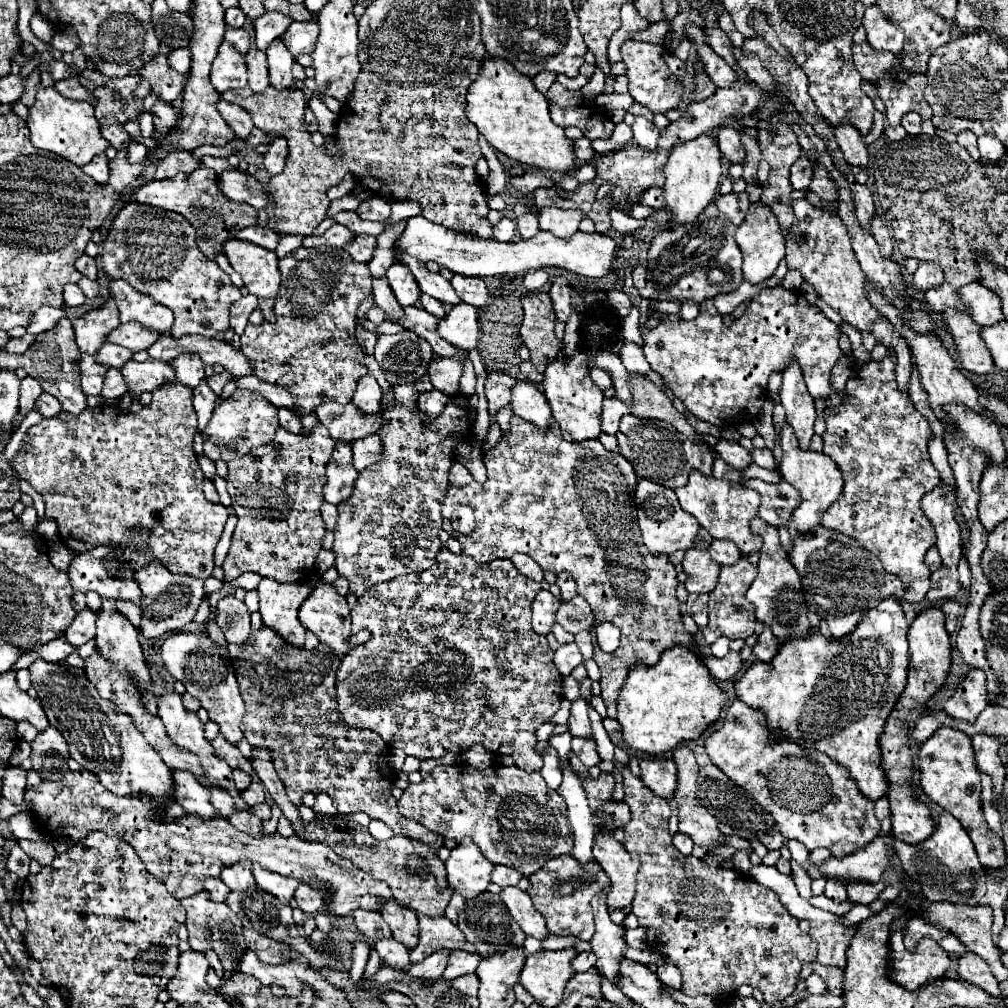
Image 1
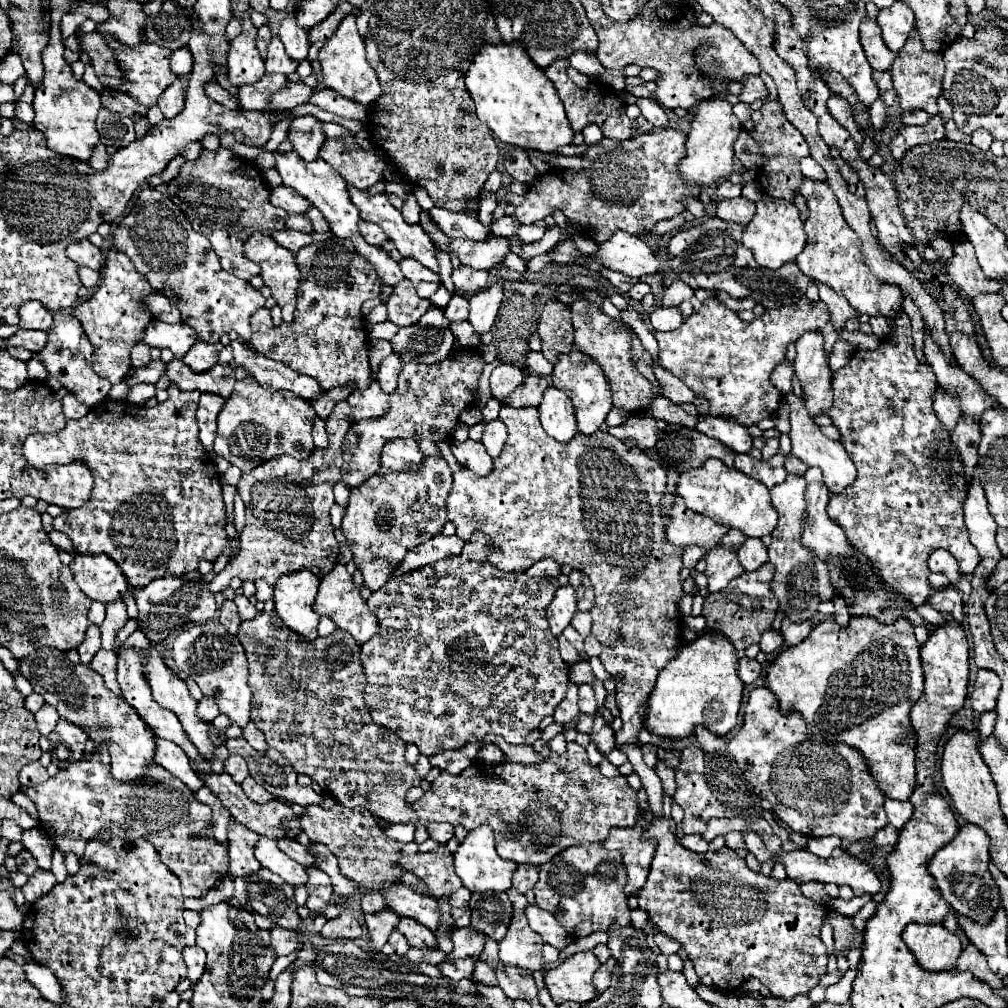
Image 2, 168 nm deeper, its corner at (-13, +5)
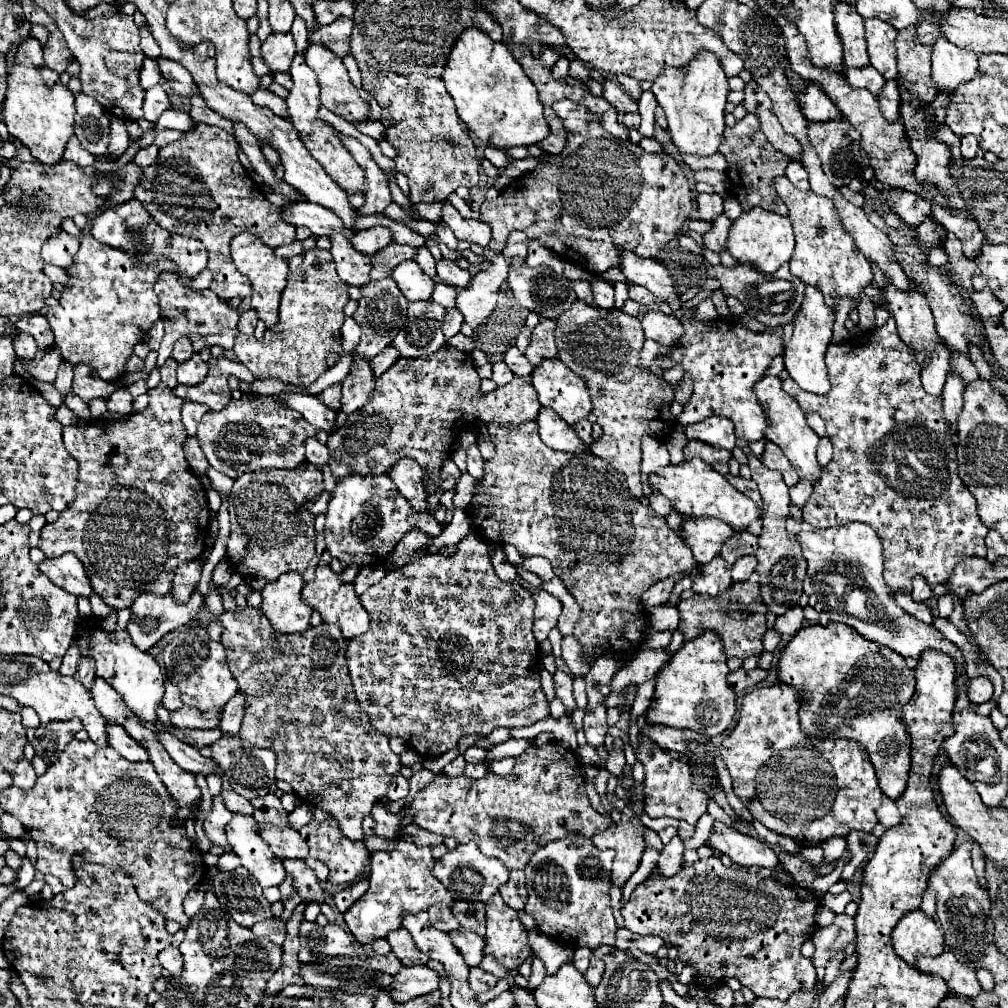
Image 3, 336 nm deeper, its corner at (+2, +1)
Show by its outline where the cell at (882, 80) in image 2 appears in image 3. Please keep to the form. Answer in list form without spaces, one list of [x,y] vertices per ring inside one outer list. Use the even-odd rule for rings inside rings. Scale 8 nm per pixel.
[[[864,66],[864,68],[848,68],[846,78],[852,86],[856,88],[866,88],[872,94],[880,94],[884,86],[884,77],[874,68],[874,66]]]

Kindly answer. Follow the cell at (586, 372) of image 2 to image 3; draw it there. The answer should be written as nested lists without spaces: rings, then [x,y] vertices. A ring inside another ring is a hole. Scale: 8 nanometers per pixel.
[[[558,358],[544,360],[530,376],[544,408],[552,408],[568,424],[588,418],[592,404],[586,382],[572,374]]]

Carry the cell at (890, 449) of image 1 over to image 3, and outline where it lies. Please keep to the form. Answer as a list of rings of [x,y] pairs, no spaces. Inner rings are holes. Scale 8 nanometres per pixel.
[[[890,316],[888,322],[882,328],[876,328],[872,332],[864,332],[864,334],[856,334],[852,338],[846,340],[848,344],[830,344],[826,350],[826,364],[828,364],[828,374],[830,374],[830,382],[832,388],[828,394],[824,396],[816,396],[810,392],[800,390],[800,386],[792,380],[786,378],[784,380],[784,390],[800,404],[800,408],[804,412],[818,412],[822,416],[822,420],[826,422],[826,436],[830,438],[832,446],[834,446],[834,454],[832,460],[828,462],[828,466],[822,468],[820,478],[814,482],[814,492],[808,498],[808,502],[802,506],[802,518],[804,522],[812,524],[814,528],[830,528],[830,526],[844,526],[850,522],[864,522],[868,526],[872,526],[876,530],[876,534],[880,536],[882,544],[884,544],[884,580],[886,584],[896,592],[896,590],[904,590],[910,592],[912,590],[912,578],[914,576],[922,576],[926,578],[926,582],[930,586],[934,584],[946,584],[956,562],[968,558],[968,556],[980,556],[986,558],[986,546],[984,546],[984,538],[988,534],[988,528],[982,526],[978,512],[976,512],[976,500],[972,498],[970,490],[960,482],[958,476],[958,462],[956,462],[956,450],[954,450],[954,440],[950,434],[950,426],[944,418],[942,412],[942,398],[940,396],[932,396],[928,394],[922,384],[920,384],[920,364],[914,358],[914,352],[910,346],[906,346],[906,342],[900,340],[900,336],[896,334],[896,322]],[[852,342],[852,344],[850,344]],[[886,476],[892,476],[892,486],[888,484]]]

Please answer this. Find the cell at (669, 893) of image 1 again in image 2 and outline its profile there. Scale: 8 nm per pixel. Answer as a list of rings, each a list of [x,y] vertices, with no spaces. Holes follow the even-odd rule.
[[[665,794],[663,816],[653,818],[649,828],[643,832],[643,838],[657,841],[657,852],[651,863],[649,878],[639,892],[639,908],[649,912],[651,922],[663,934],[681,944],[681,948],[689,954],[697,976],[711,976],[717,990],[733,992],[745,980],[757,978],[771,990],[775,998],[791,1000],[797,994],[807,994],[819,984],[819,976],[825,974],[829,962],[827,946],[819,938],[819,928],[827,916],[825,906],[805,898],[799,890],[799,884],[793,880],[769,880],[767,886],[751,886],[749,868],[743,870],[745,876],[741,876],[741,872],[739,876],[733,874],[733,860],[731,854],[727,854],[727,848],[705,854],[683,848],[679,838],[671,832],[671,806],[673,798]]]

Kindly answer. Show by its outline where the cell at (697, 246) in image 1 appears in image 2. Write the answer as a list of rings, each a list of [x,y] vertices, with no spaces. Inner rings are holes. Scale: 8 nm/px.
[[[719,216],[705,218],[695,226],[679,230],[677,234],[673,234],[667,246],[671,272],[693,290],[725,290],[731,298],[749,296],[765,308],[795,304],[799,298],[803,298],[809,278],[799,270],[799,266],[795,262],[789,262],[779,270],[761,268],[755,262],[751,250],[741,244],[741,232],[741,224],[737,226],[731,222],[723,222]]]

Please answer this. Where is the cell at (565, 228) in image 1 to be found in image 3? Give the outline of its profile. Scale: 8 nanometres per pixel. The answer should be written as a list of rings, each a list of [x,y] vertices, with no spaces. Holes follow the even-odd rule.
[[[498,254],[482,272],[478,272],[470,280],[470,284],[464,290],[460,290],[456,298],[456,308],[464,314],[464,322],[468,326],[476,328],[490,316],[498,302],[498,292],[500,286],[506,282],[506,276],[506,260],[502,254]]]

